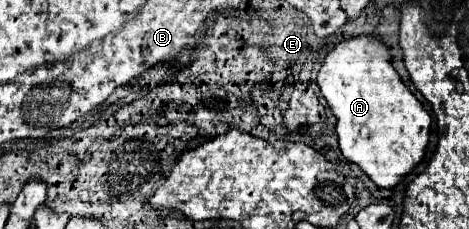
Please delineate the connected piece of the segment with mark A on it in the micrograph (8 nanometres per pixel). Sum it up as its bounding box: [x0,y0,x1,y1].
[317,35,431,187]

